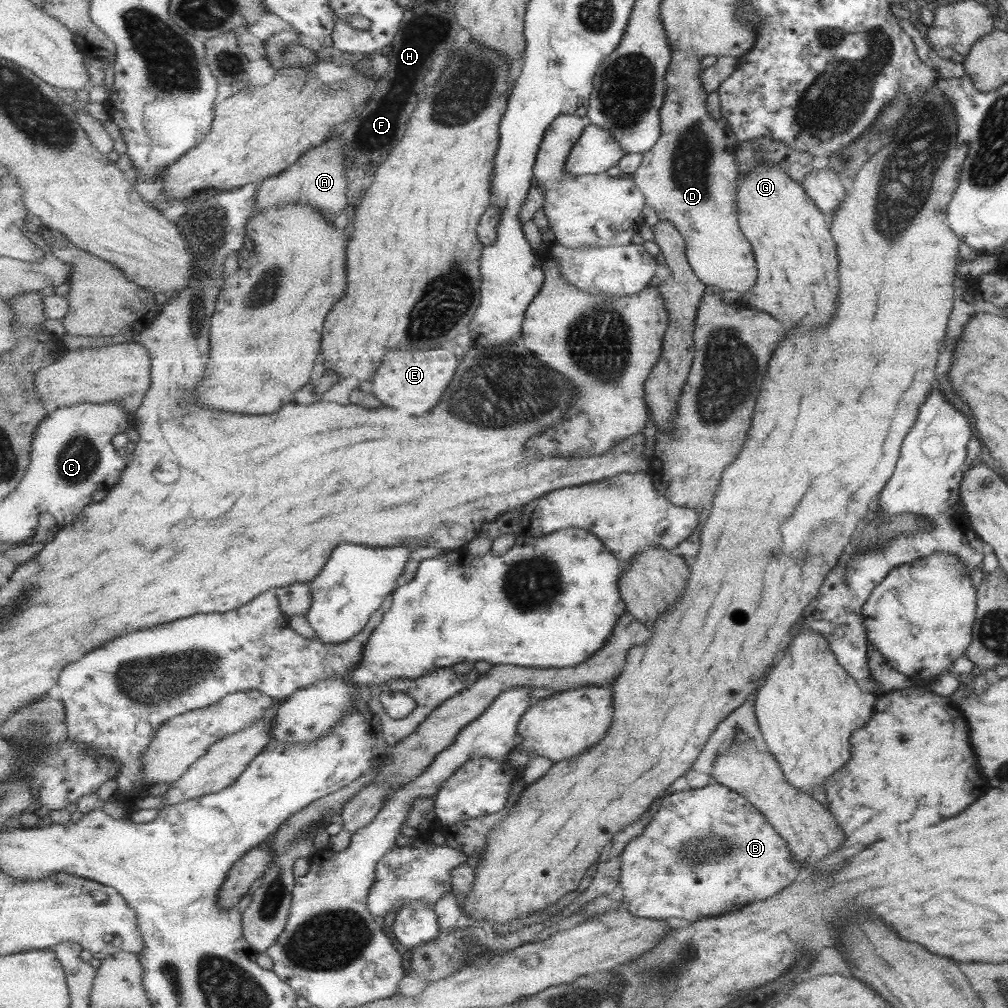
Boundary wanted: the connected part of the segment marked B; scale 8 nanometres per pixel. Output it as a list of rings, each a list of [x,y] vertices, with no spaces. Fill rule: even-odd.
[[[709,781],[707,786],[692,788],[681,792],[669,792],[662,798],[661,809],[655,814],[651,824],[643,831],[641,836],[629,842],[627,850],[623,852],[622,862],[617,865],[620,877],[620,886],[625,890],[623,906],[628,912],[643,918],[665,920],[665,918],[684,918],[690,921],[726,915],[727,913],[741,910],[741,906],[747,907],[751,902],[765,900],[773,894],[777,894],[787,884],[792,884],[797,876],[802,875],[803,868],[799,863],[794,863],[788,846],[784,840],[773,830],[773,827],[763,818],[763,815],[740,793],[714,781]]]

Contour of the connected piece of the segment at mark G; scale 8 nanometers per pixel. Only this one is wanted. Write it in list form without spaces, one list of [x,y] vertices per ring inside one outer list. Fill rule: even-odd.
[[[772,164],[757,165],[757,167],[750,168],[745,171],[746,174],[740,180],[737,180],[735,196],[737,196],[737,210],[736,217],[739,230],[743,236],[750,241],[753,249],[754,261],[756,266],[755,284],[747,292],[742,294],[743,302],[747,302],[745,306],[750,309],[756,309],[762,314],[769,314],[779,322],[788,322],[788,326],[803,326],[804,328],[819,328],[823,324],[827,324],[831,320],[831,316],[835,314],[835,296],[837,296],[837,258],[835,258],[835,243],[831,238],[829,232],[828,219],[825,215],[814,205],[814,202],[805,195],[800,183],[791,180],[778,166]]]

